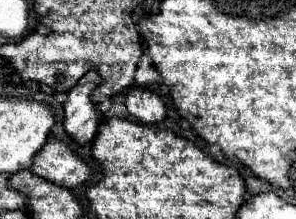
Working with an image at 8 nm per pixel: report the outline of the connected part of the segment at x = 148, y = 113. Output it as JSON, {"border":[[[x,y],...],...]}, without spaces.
{"border":[[[130,89],[126,95],[126,109],[132,117],[146,125],[154,125],[166,117],[164,101],[148,89]]]}

